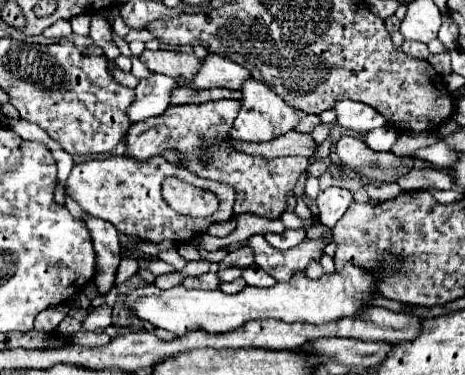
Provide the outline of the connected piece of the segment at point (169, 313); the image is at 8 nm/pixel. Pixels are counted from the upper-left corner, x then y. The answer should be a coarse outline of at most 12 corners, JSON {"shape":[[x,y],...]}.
{"shape":[[346,264],[238,294],[160,290],[122,296],[132,316],[176,336],[248,320],[326,324],[356,316],[370,272]]}

